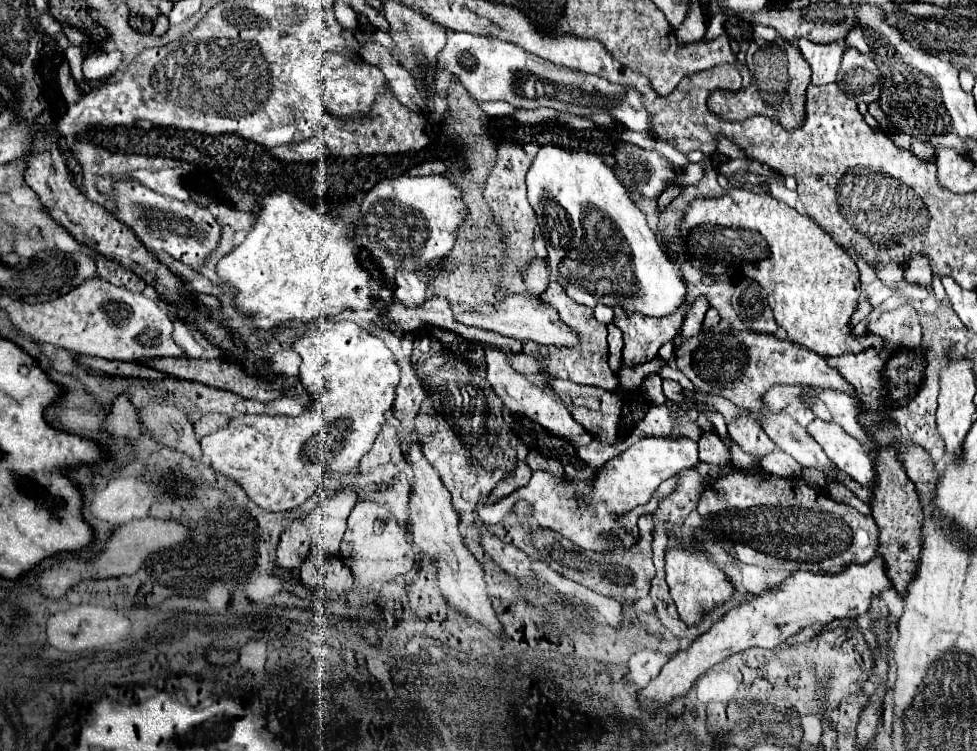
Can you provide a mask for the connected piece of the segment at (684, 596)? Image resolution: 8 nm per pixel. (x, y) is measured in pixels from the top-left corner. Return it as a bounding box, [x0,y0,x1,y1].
[665,548,733,624]

